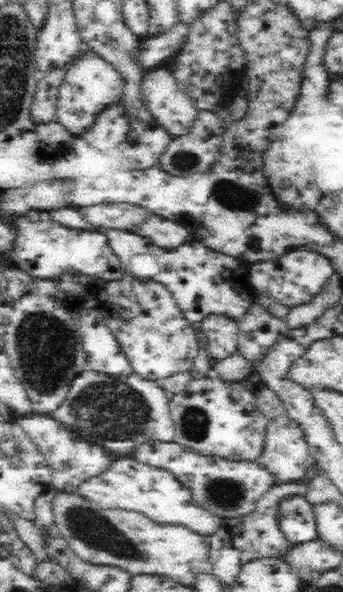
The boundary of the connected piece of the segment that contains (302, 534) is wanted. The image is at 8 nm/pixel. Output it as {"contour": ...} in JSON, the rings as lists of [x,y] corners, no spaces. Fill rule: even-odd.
{"contour":[[[303,493],[280,501],[279,524],[290,544],[320,539],[313,509],[314,504],[308,502]]]}

